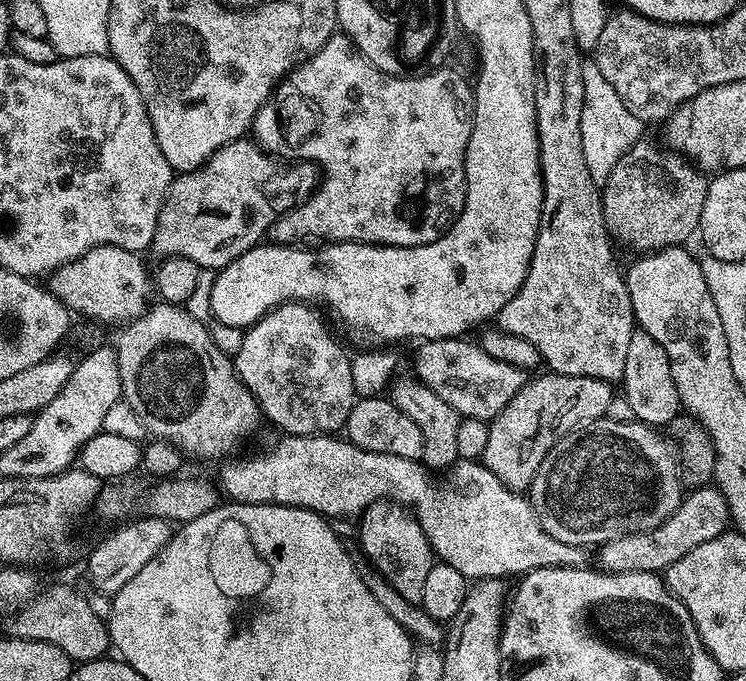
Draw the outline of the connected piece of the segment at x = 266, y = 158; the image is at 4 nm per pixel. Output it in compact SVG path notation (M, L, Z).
M241 138L230 142L226 146L222 146L222 150L218 150L208 159L205 164L193 170L193 172L181 172L173 179L168 196L164 199L164 205L162 210L158 214L158 226L154 230L154 238L152 239L151 251L157 252L160 258L169 256L184 256L186 259L190 259L201 268L213 268L219 270L225 268L230 262L234 262L234 258L238 258L242 254L246 254L246 250L255 248L257 244L261 243L269 235L272 223L285 216L286 213L291 212L293 208L298 207L299 204L303 204L317 188L320 187L322 179L322 173L317 165L311 164L308 160L289 160L287 158L281 158L271 152L265 152L255 139Z

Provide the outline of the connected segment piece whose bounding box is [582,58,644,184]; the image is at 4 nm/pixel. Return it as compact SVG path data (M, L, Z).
M583 59L582 86L582 150L590 176L598 184L602 184L608 180L610 172L618 164L619 158L622 158L630 146L636 144L643 137L644 124L626 108L622 98L615 93L614 86L603 77L595 59Z

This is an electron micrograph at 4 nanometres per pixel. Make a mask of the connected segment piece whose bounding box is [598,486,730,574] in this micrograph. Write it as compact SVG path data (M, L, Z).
M705 486L691 489L681 500L678 510L662 522L662 526L654 526L654 530L646 530L638 534L628 534L622 538L614 538L610 542L599 545L601 558L599 567L605 572L655 572L663 573L678 558L683 558L694 550L694 546L702 546L702 542L710 542L710 538L718 538L718 534L729 531L730 515L728 503L720 489Z

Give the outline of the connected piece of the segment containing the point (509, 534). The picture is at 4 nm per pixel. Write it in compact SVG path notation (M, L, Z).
M280 434L273 444L268 444L265 448L260 448L257 452L252 452L249 456L237 455L235 458L228 458L223 461L224 464L220 468L220 480L218 479L219 491L223 493L229 501L237 504L285 504L286 506L294 506L295 508L309 508L312 512L318 512L325 518L333 518L332 516L353 516L359 518L364 515L364 511L371 504L377 504L380 500L390 500L393 504L407 506L416 521L422 526L422 530L426 534L426 538L430 542L433 553L443 563L454 566L454 570L458 570L458 574L462 574L469 582L479 582L482 580L499 580L501 578L519 578L525 572L533 572L535 568L575 568L583 565L585 549L579 544L567 544L558 538L550 538L550 534L546 534L546 530L542 530L542 526L538 522L538 518L534 514L532 504L529 502L527 495L510 490L498 478L498 474L494 474L480 460L462 460L459 459L451 468L447 469L444 481L439 484L435 480L433 473L419 460L411 460L410 458L398 458L398 454L378 454L374 450L362 450L362 446L354 446L352 441L347 438L341 438L336 434L327 436L293 436L291 434Z

